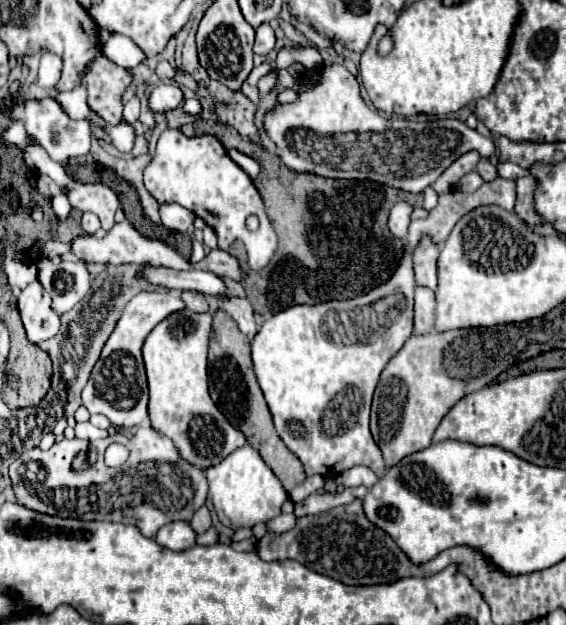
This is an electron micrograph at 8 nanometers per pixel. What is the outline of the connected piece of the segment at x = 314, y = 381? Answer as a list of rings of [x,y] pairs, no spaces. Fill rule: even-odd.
[[[496,178],[492,182],[482,184],[472,194],[462,194],[458,190],[452,190],[448,194],[442,194],[438,200],[438,206],[430,210],[430,216],[426,220],[412,220],[408,236],[404,238],[404,258],[398,270],[392,274],[390,282],[382,284],[380,288],[374,288],[370,294],[364,294],[362,298],[346,300],[346,302],[324,302],[318,306],[292,306],[278,314],[274,314],[270,320],[262,324],[258,334],[252,340],[252,362],[254,372],[258,378],[258,384],[264,392],[266,404],[270,408],[274,426],[282,442],[288,446],[292,454],[298,456],[298,460],[304,464],[306,476],[320,474],[320,476],[338,476],[340,472],[352,468],[352,466],[368,466],[376,472],[378,478],[386,474],[386,464],[382,458],[382,452],[378,450],[370,428],[370,402],[374,388],[378,384],[380,372],[384,370],[386,362],[404,346],[408,336],[414,332],[414,270],[412,270],[412,250],[420,242],[422,234],[430,234],[434,242],[442,244],[448,234],[452,232],[454,224],[468,214],[470,210],[478,206],[496,204],[506,210],[514,210],[516,204],[516,182]],[[358,310],[366,314],[364,320],[370,328],[358,328]]]

